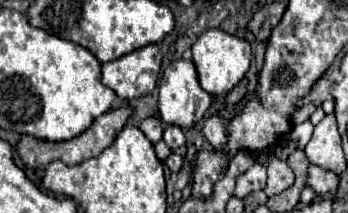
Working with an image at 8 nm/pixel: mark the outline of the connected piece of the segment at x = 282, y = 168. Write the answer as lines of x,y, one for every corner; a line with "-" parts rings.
272,156
270,164
268,164
268,182
264,188
266,195
272,197
284,192
286,188
290,188
294,184
294,180
296,178
294,178
292,168
284,160

